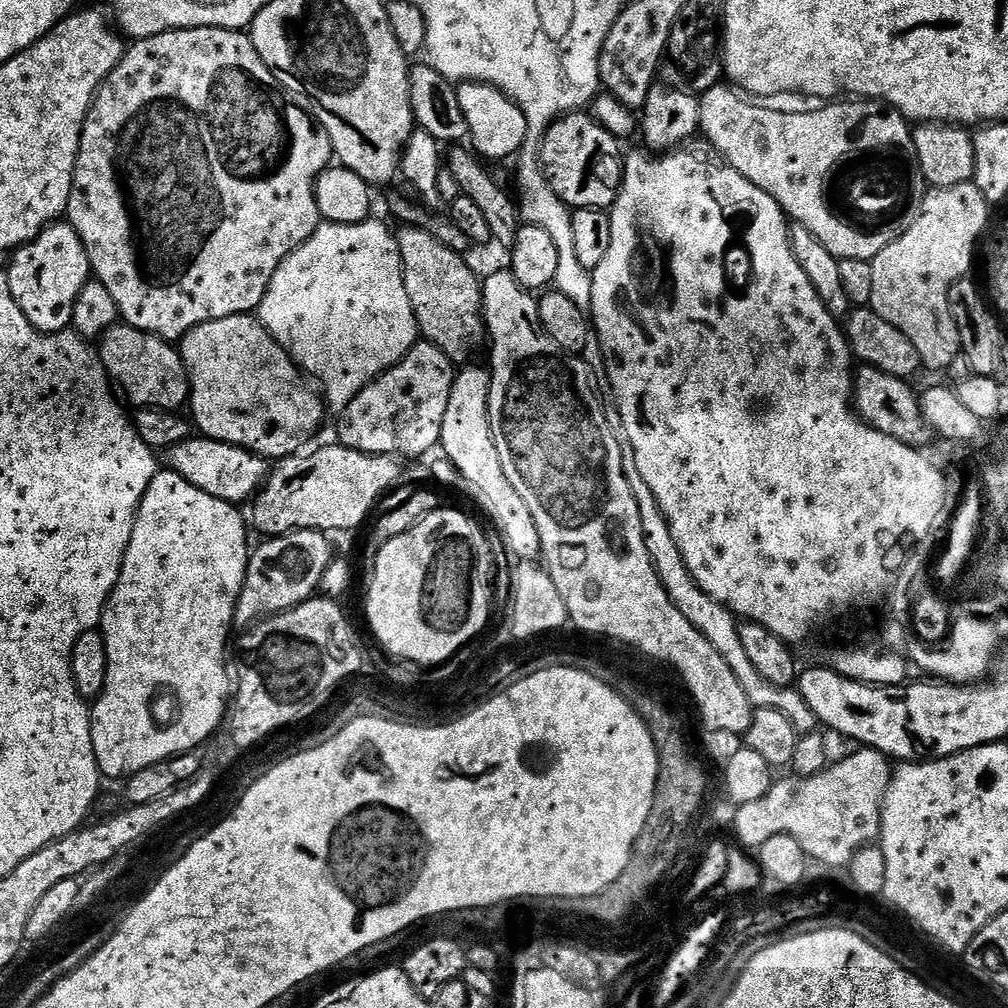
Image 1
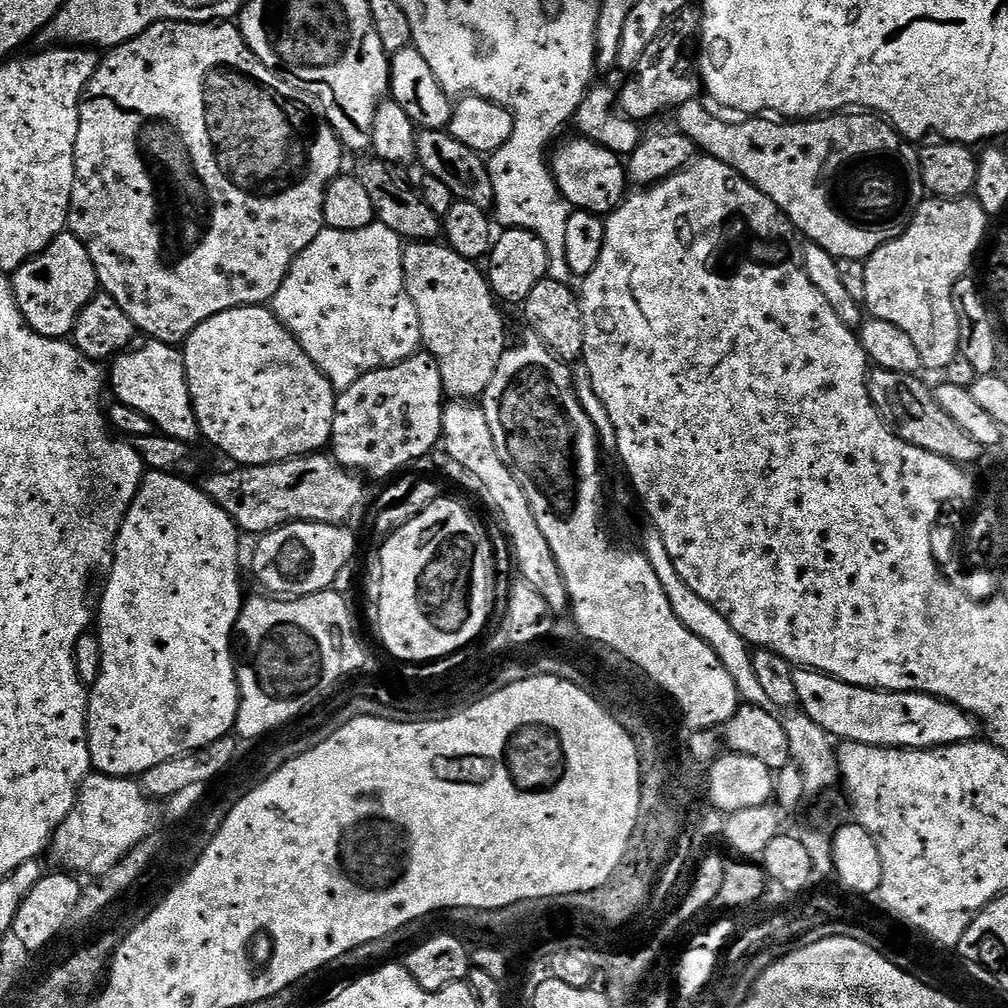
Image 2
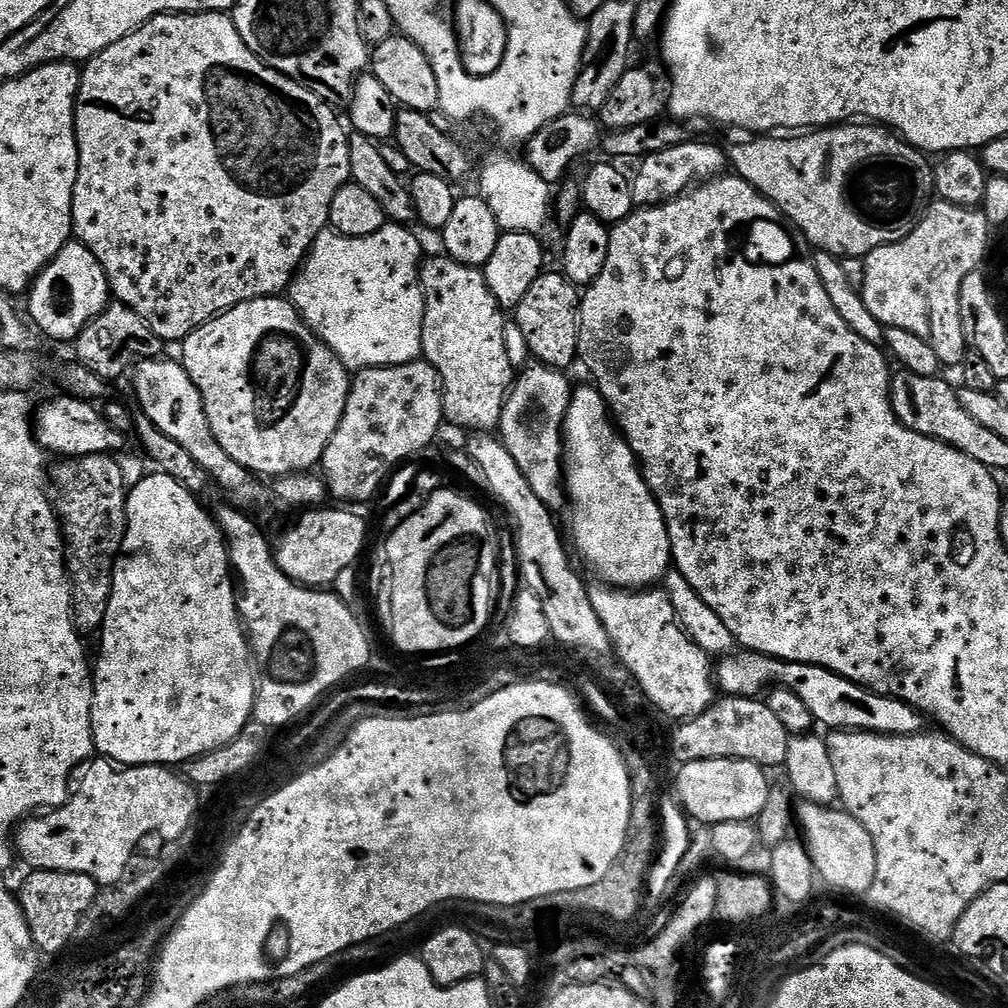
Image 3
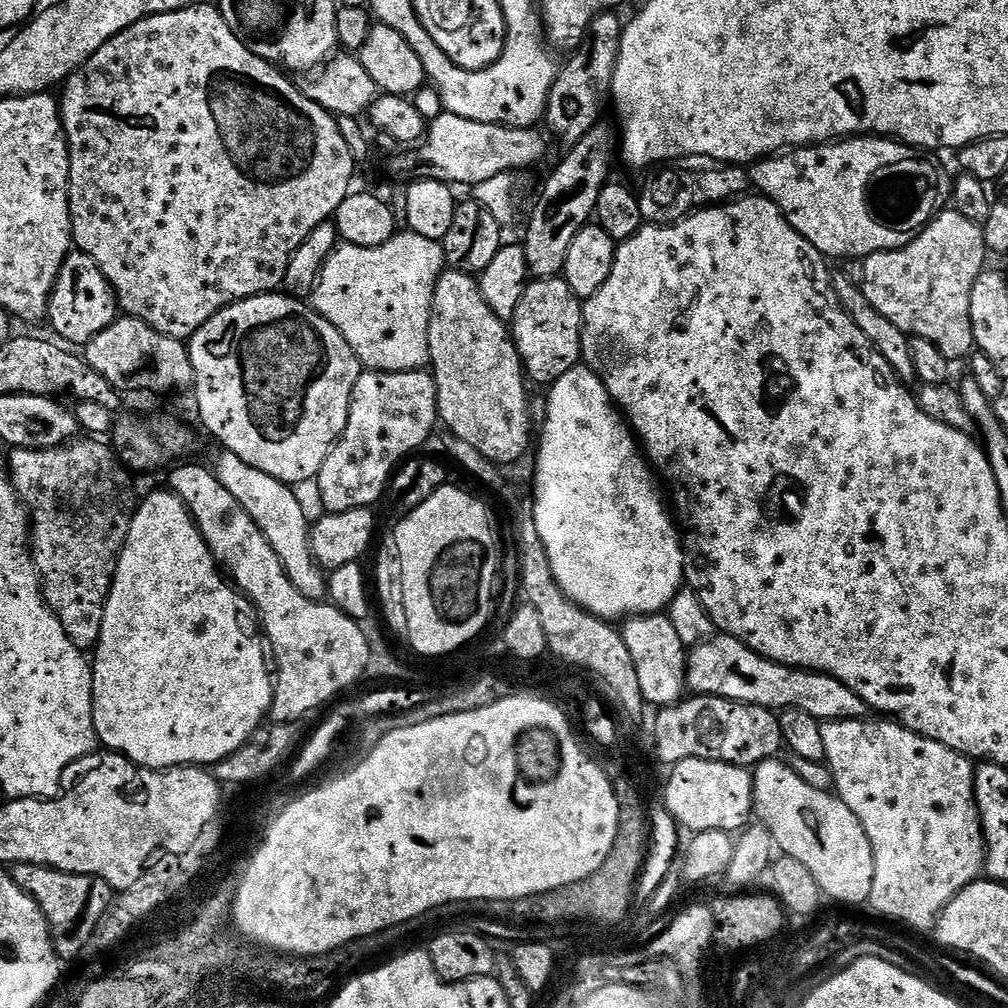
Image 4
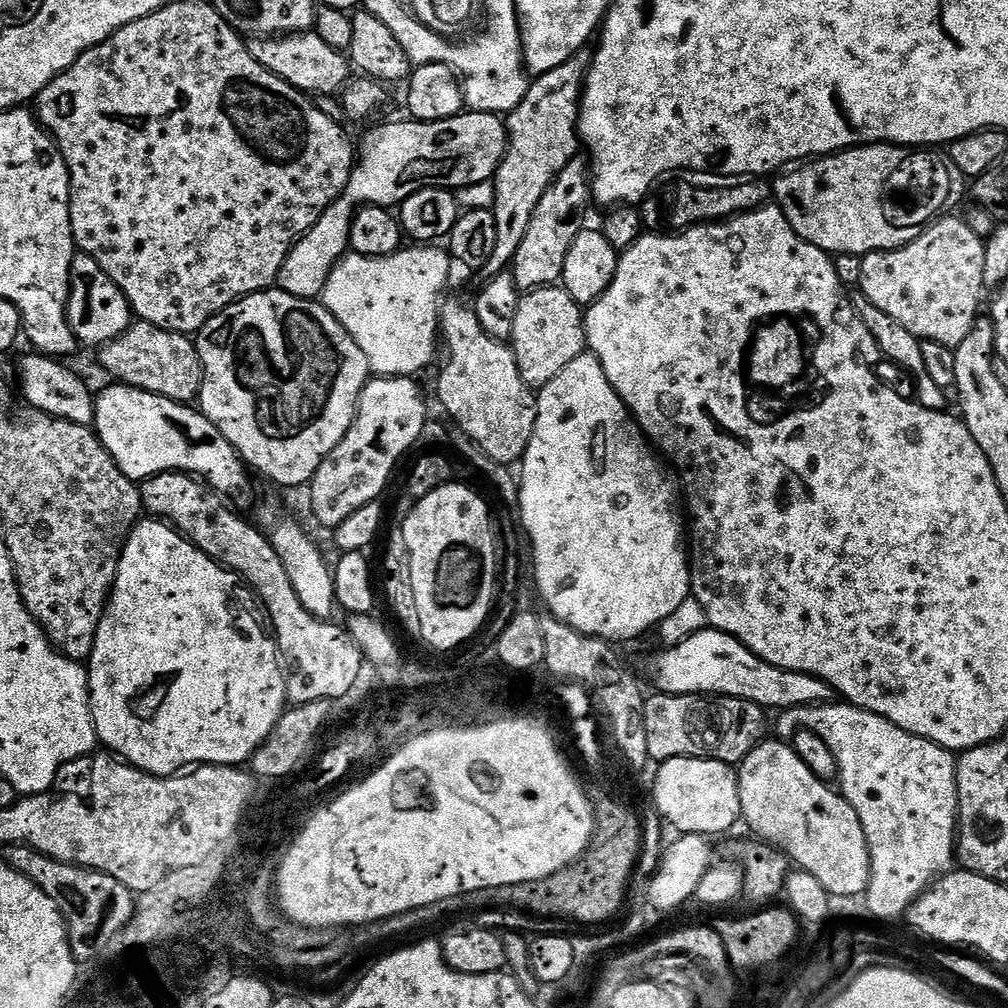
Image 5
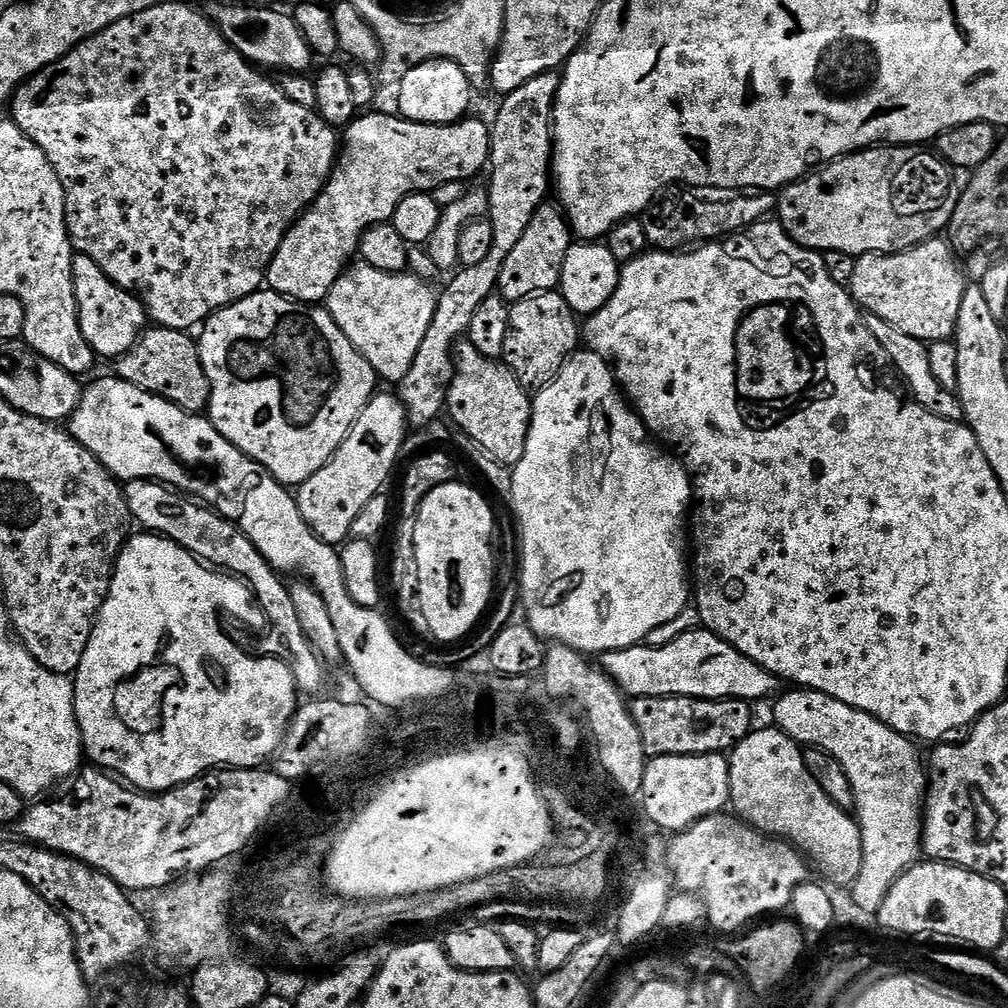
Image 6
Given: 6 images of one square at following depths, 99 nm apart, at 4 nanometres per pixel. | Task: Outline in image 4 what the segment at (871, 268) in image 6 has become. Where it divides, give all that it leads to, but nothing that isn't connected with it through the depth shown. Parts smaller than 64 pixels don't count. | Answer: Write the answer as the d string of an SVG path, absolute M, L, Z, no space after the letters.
M954 210L947 211L944 213L941 211L939 214L933 215L928 225L906 247L895 248L889 252L875 252L863 257L864 282L862 287L866 298L870 298L870 306L874 306L874 310L878 310L878 314L882 314L882 318L890 318L890 322L894 322L894 326L898 326L898 330L902 330L909 338L917 336L918 338L926 338L926 342L934 342L934 346L938 346L938 350L942 350L942 354L946 354L949 362L956 362L956 360L962 358L964 360L970 357L976 348L974 330L970 322L970 294L974 290L974 282L978 282L980 275L986 271L986 264L984 264L986 249L984 246L984 230L981 225L970 222L970 218L962 218L962 214L958 214Z

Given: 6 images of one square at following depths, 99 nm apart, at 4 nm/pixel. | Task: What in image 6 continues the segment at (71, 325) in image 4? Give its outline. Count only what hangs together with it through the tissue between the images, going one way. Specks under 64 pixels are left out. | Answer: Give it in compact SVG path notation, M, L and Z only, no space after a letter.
M77 255L73 259L72 277L78 306L78 322L82 326L86 342L90 342L97 357L125 356L144 335L149 323L150 317L144 303L125 288L119 288L89 256Z

